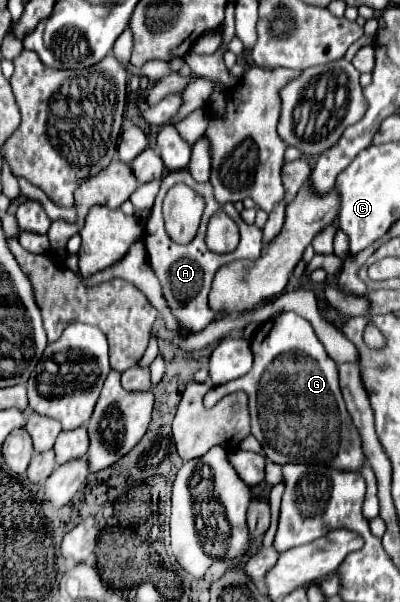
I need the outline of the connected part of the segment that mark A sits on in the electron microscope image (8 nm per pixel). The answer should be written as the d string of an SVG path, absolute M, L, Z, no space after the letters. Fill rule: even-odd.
M182 169L182 171L170 171L162 177L162 185L160 185L160 193L154 201L154 207L152 207L152 213L150 213L150 219L148 219L148 225L146 225L146 237L144 237L144 245L146 245L146 253L148 253L148 263L152 265L152 269L156 271L160 283L162 283L162 291L164 291L164 297L168 301L168 305L172 307L172 313L176 315L176 319L190 327L194 333L196 331L202 331L204 327L208 327L210 323L214 321L220 321L220 319L226 319L228 313L226 311L214 311L208 303L208 293L210 293L210 285L212 285L212 279L216 275L216 271L226 265L226 263L232 263L232 261L238 261L238 259L258 259L260 255L260 249L262 249L262 231L256 227L256 225L246 225L240 217L240 213L234 209L232 203L226 203L226 205L220 205L214 195L212 195L212 185L210 183L198 183L192 179L192 175ZM176 183L186 183L188 187L192 187L194 191L198 191L204 199L206 199L206 209L204 209L204 215L202 215L202 223L200 223L200 229L198 229L198 235L186 243L186 245L180 245L180 243L174 243L170 239L170 235L166 233L164 229L164 219L162 219L162 199L166 195L166 191L176 185ZM218 209L224 209L234 221L236 225L240 227L240 245L236 247L234 253L226 253L226 255L218 255L218 253L212 253L206 243L204 243L204 235L206 235L206 225L208 225L208 219L218 211Z

